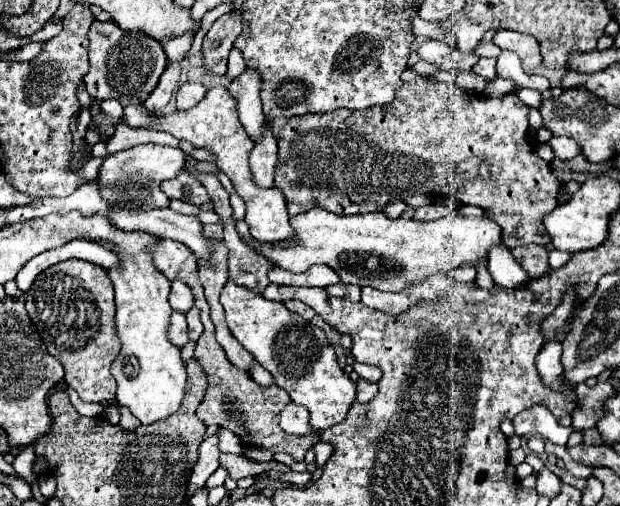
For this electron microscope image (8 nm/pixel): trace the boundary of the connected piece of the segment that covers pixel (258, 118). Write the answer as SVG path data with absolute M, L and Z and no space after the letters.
M247 67L237 79L231 81L229 91L237 99L239 121L243 123L245 131L251 135L253 141L261 137L263 127L263 113L261 113L261 75Z

